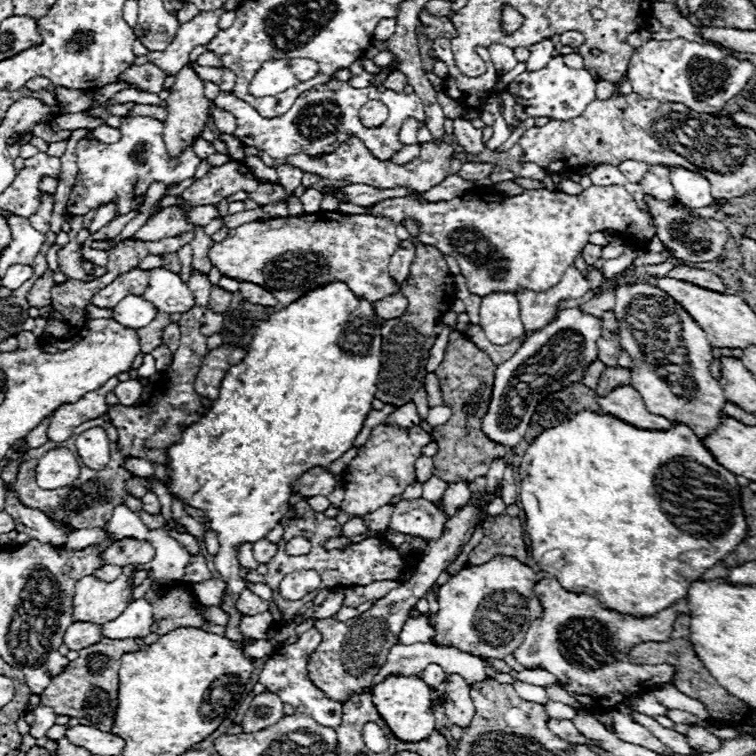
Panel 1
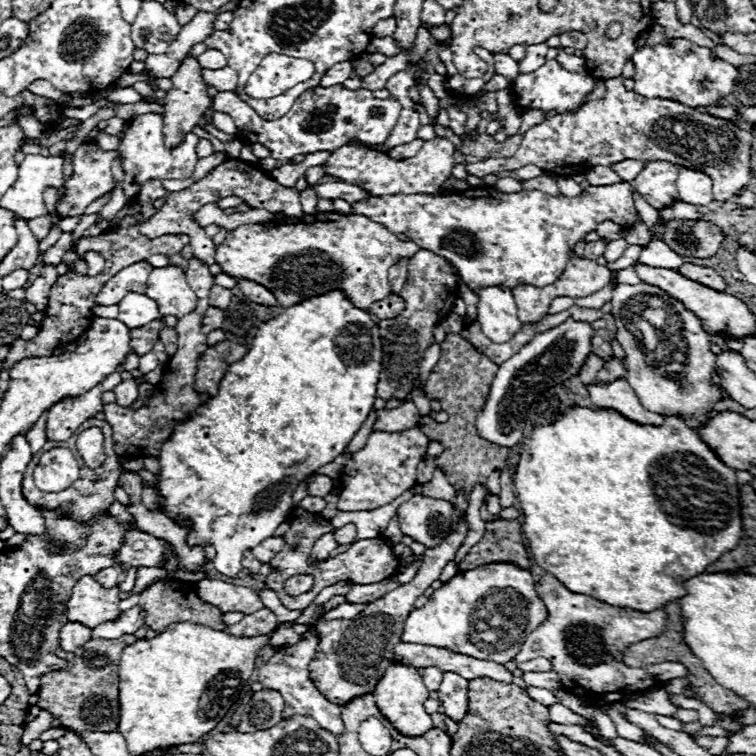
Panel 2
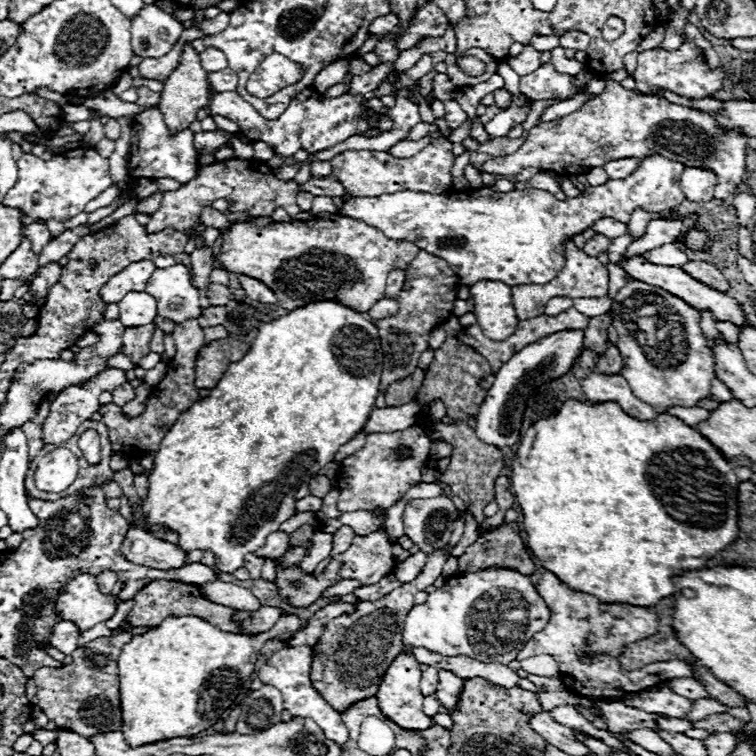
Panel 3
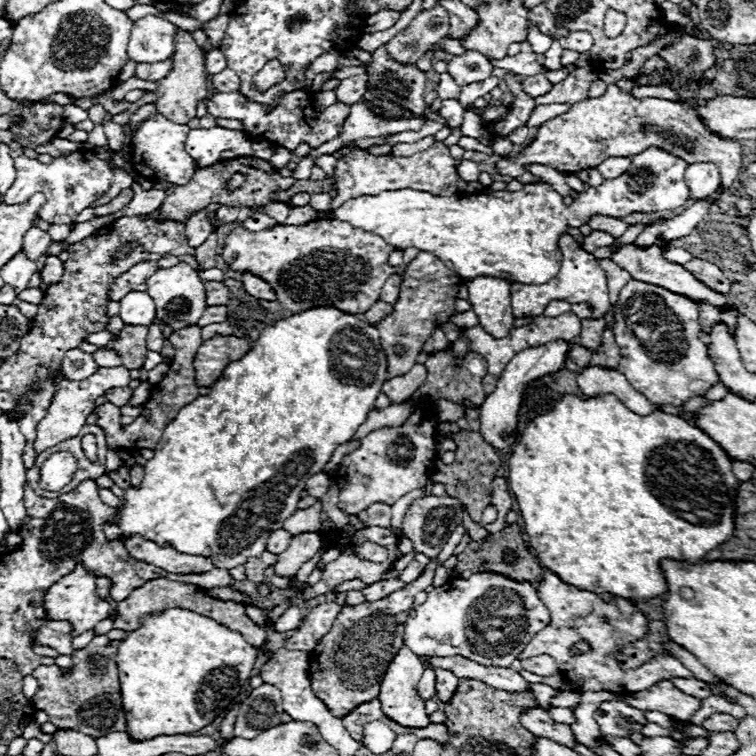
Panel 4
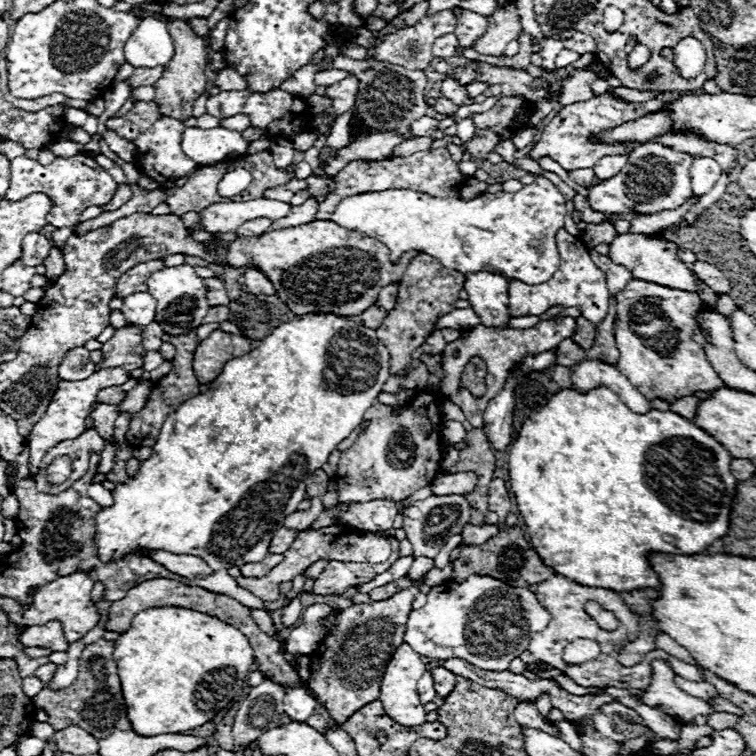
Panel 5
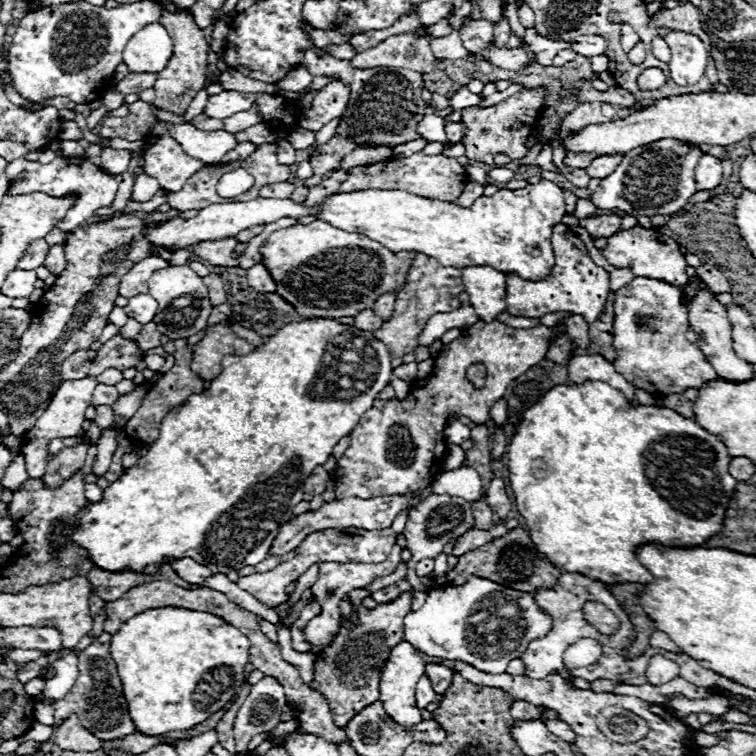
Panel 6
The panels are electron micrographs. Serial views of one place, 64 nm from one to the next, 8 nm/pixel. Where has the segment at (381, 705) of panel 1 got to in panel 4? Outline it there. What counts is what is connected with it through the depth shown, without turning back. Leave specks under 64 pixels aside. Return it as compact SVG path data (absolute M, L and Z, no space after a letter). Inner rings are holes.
M402 646L402 650L390 662L386 676L382 678L382 692L378 696L378 700L382 702L382 712L386 712L386 716L390 716L390 720L394 720L402 726L408 726L408 728L410 726L422 728L422 726L430 724L428 714L424 712L424 702L416 690L422 672L424 672L424 664L422 664L420 656L416 656L408 646Z

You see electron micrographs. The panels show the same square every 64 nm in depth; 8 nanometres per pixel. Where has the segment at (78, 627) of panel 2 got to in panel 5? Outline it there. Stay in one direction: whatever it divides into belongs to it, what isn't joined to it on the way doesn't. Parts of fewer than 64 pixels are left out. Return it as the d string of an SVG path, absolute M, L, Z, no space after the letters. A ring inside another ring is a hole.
M48 622L44 626L28 626L18 634L18 640L22 642L24 648L38 646L38 648L48 648L52 652L68 650L62 624L56 624L56 622Z

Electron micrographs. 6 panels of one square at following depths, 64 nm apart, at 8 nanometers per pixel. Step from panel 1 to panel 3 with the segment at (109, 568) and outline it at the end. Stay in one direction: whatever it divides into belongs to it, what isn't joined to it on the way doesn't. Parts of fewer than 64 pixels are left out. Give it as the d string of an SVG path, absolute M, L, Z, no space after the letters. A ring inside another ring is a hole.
M110 570L100 572L100 574L96 576L96 584L98 584L98 588L100 588L102 592L106 592L106 594L110 594L110 592L116 588L116 582L118 582L118 578L116 578L116 574L110 572Z

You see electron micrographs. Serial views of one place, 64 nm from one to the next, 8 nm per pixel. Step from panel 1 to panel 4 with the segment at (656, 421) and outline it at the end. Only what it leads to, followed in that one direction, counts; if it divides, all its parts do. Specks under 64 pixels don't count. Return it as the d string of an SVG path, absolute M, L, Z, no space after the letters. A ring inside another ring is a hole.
M586 366L582 372L576 374L576 382L578 382L582 394L586 394L586 396L616 394L626 404L626 408L630 408L632 412L636 412L640 416L648 416L650 412L654 412L654 406L646 400L646 396L636 392L630 386L630 382L626 380L626 376L620 374L618 370Z

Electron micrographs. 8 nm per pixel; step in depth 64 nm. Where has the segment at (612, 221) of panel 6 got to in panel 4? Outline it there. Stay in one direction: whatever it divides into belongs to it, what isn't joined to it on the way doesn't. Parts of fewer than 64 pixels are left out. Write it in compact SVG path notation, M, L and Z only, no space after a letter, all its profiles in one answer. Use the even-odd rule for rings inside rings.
M592 230L592 232L584 238L582 248L586 248L586 252L592 254L596 248L600 248L600 246L610 246L610 244L614 244L614 236L610 236L610 234L604 232L604 230Z

